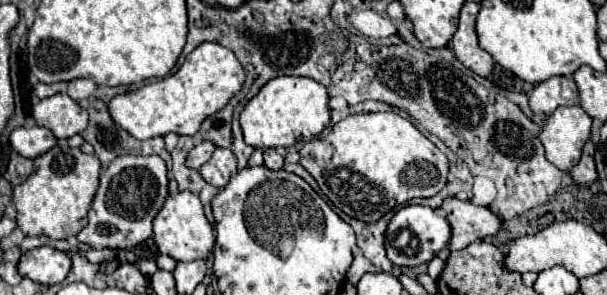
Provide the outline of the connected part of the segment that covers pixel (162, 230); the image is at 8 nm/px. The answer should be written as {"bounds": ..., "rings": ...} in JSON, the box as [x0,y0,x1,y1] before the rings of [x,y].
{"bounds":[153,192,215,262],"rings":[[[179,192],[177,196],[169,196],[153,220],[153,240],[157,244],[159,254],[171,256],[175,262],[191,262],[191,260],[207,260],[211,248],[215,244],[215,232],[209,220],[205,218],[201,200],[191,192]]]}

